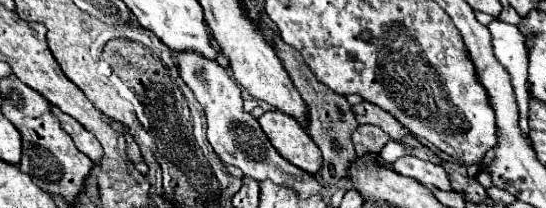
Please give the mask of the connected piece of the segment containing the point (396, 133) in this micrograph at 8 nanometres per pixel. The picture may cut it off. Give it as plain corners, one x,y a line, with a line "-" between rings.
362,102
362,104
354,106
352,110
356,114
358,124
376,124
394,140
402,140
410,134
408,128
402,128
402,124
398,124
398,120
394,120
394,116
390,116
390,112
384,112
382,108
378,108
370,102

